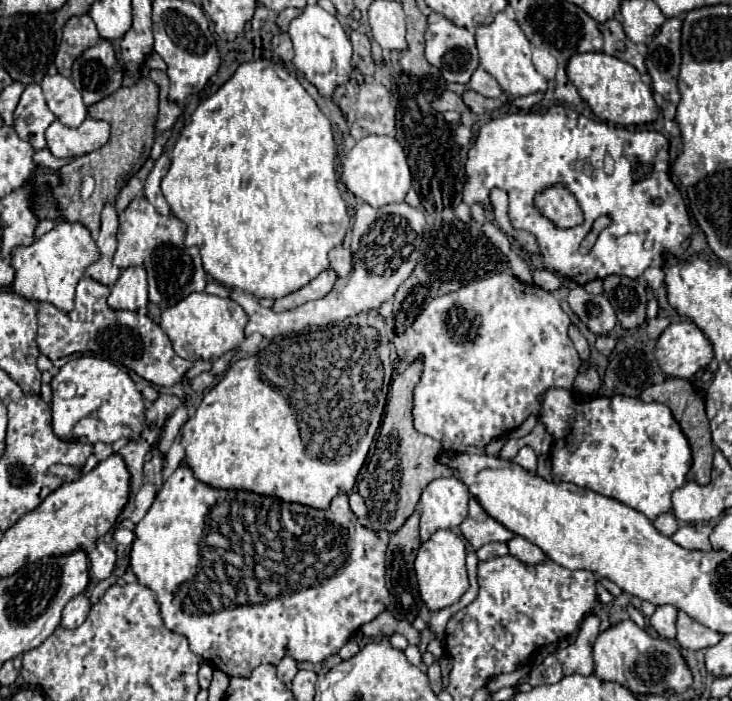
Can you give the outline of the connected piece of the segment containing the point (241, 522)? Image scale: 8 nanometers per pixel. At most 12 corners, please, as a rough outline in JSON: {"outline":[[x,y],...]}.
{"outline":[[181,465],[131,571],[229,677],[389,605],[385,543]]}

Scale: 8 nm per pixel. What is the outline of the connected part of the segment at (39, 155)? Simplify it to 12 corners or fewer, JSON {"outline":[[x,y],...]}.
{"outline":[[49,149],[35,153],[33,161],[39,167],[59,167],[59,161]]}

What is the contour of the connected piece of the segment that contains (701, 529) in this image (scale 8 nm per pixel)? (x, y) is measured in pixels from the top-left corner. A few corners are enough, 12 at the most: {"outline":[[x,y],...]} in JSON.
{"outline":[[713,523],[679,527],[671,537],[685,549],[711,551]]}

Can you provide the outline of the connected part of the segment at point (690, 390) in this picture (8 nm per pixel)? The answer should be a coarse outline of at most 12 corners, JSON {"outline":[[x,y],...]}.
{"outline":[[687,379],[641,393],[671,407],[693,451],[689,479],[709,483],[713,443],[705,399]]}

